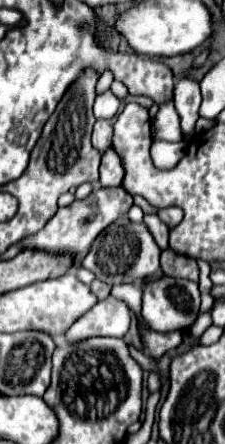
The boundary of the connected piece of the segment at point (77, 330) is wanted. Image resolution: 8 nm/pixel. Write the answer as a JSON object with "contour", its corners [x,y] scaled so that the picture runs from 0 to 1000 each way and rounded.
{"contour":[[[484,664],[404,700],[351,714],[289,750],[298,768],[369,768],[378,759],[547,759],[582,732],[582,696],[547,673]]]}

